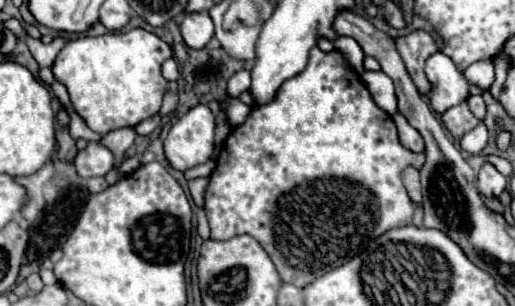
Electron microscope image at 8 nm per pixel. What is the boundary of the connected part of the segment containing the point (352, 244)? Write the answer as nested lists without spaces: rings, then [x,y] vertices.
[[[314,47],[310,51],[310,61],[306,65],[306,69],[290,79],[286,79],[280,89],[276,91],[274,99],[264,103],[264,105],[256,105],[252,107],[248,119],[234,127],[224,143],[226,147],[220,151],[220,157],[218,157],[218,163],[216,163],[216,169],[212,171],[212,177],[210,177],[210,185],[208,185],[208,191],[206,191],[206,205],[204,205],[204,211],[206,211],[206,217],[208,217],[208,223],[210,223],[210,239],[214,241],[228,241],[232,239],[234,235],[250,235],[254,237],[262,247],[264,251],[270,255],[272,263],[276,265],[280,277],[284,283],[292,283],[292,285],[298,285],[298,287],[306,287],[310,285],[314,279],[322,277],[324,273],[348,263],[350,259],[354,259],[356,255],[360,255],[370,241],[374,241],[376,237],[384,235],[386,231],[390,229],[398,229],[398,227],[408,227],[412,225],[412,215],[414,215],[414,203],[410,201],[404,185],[402,185],[402,171],[408,167],[408,165],[414,165],[414,167],[422,167],[424,163],[424,155],[418,155],[418,153],[412,153],[408,149],[404,149],[398,141],[398,135],[396,135],[396,127],[394,127],[394,121],[392,117],[382,111],[370,97],[368,89],[364,87],[364,83],[360,81],[360,77],[346,65],[344,57],[338,53],[338,51],[332,51],[332,53],[322,53],[318,47]]]

